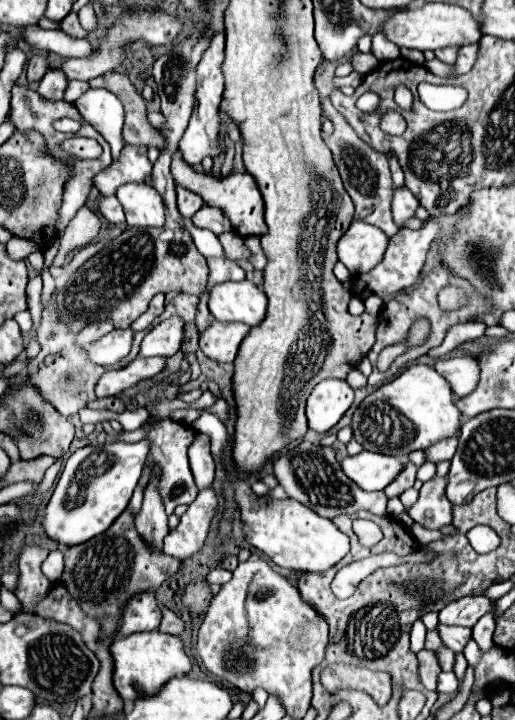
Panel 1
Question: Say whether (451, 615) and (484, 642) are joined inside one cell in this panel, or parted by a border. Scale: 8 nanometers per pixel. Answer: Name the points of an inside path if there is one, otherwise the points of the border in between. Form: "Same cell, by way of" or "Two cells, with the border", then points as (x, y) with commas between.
Two cells, with the border (472, 629), (474, 627), (474, 624), (476, 624), (476, 622), (482, 616), (485, 616), (488, 612), (494, 610)

